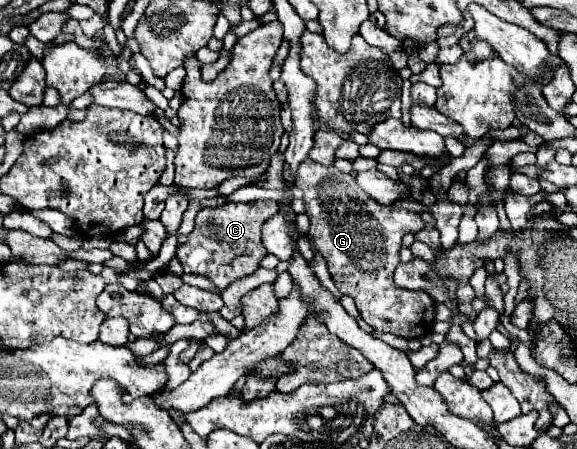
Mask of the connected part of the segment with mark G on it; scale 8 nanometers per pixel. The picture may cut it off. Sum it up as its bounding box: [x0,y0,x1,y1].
[295,159,435,339]

